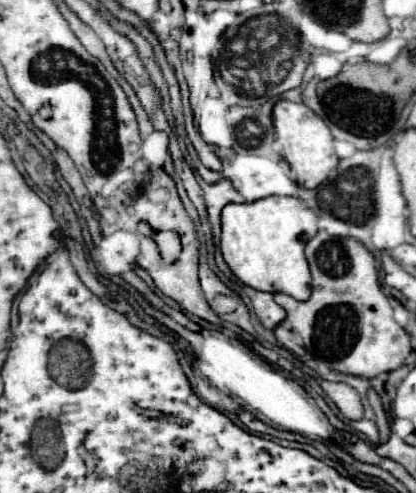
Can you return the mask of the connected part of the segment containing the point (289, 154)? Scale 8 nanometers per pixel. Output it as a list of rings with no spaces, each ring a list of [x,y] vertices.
[[[279,100],[275,104],[273,118],[275,118],[275,134],[283,146],[283,156],[289,162],[295,180],[303,188],[317,188],[339,164],[339,158],[333,150],[333,136],[327,124],[305,104],[287,100]]]

